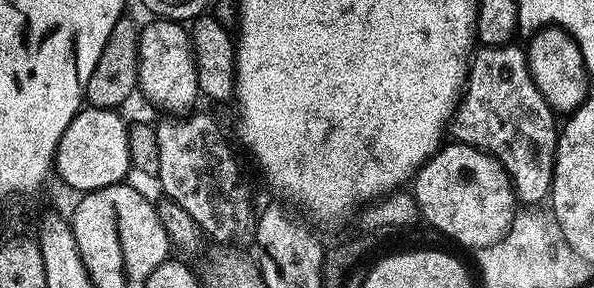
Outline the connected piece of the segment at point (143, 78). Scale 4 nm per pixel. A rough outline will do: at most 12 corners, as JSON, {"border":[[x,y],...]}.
{"border":[[153,19],[137,38],[140,96],[173,115],[199,98],[191,33]]}

